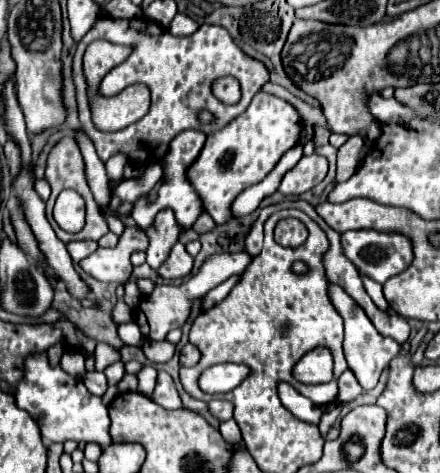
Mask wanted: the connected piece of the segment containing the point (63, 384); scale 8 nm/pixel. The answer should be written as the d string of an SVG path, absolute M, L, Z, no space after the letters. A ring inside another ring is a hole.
M32 353L24 359L24 377L16 385L16 405L32 415L42 431L42 439L46 443L64 443L74 439L78 443L96 441L104 447L112 445L108 437L108 407L100 397L92 395L80 377L68 375L60 365L52 367L48 361L48 353Z

